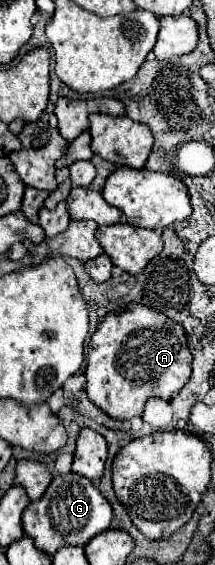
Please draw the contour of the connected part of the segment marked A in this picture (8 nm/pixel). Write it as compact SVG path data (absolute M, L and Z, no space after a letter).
M131 304L121 312L109 312L99 322L95 334L91 336L89 348L87 348L87 396L91 402L95 402L101 410L111 414L119 420L131 420L133 416L143 414L143 406L151 396L159 396L165 400L171 400L189 380L191 376L191 362L193 356L187 348L187 334L183 326L165 314L157 312L151 306L145 304Z

